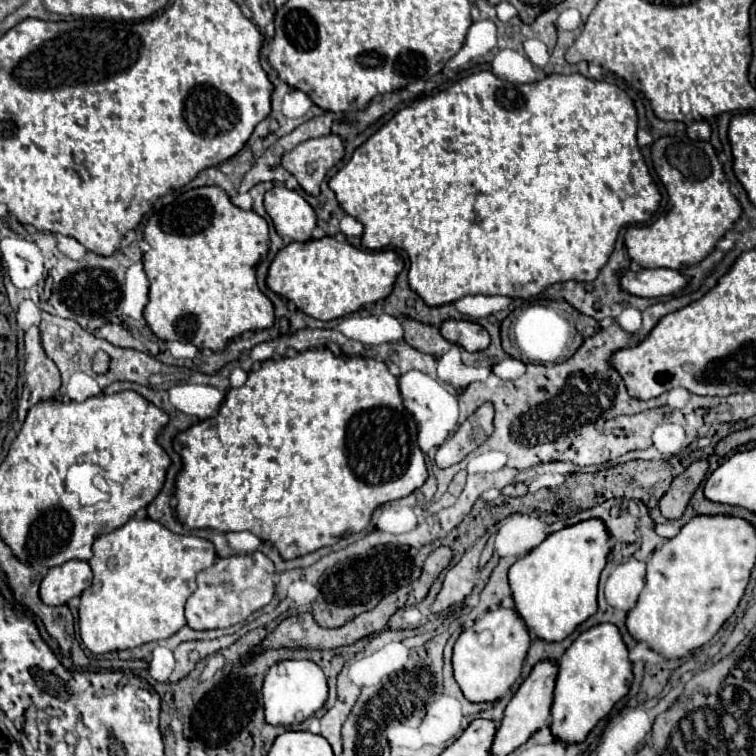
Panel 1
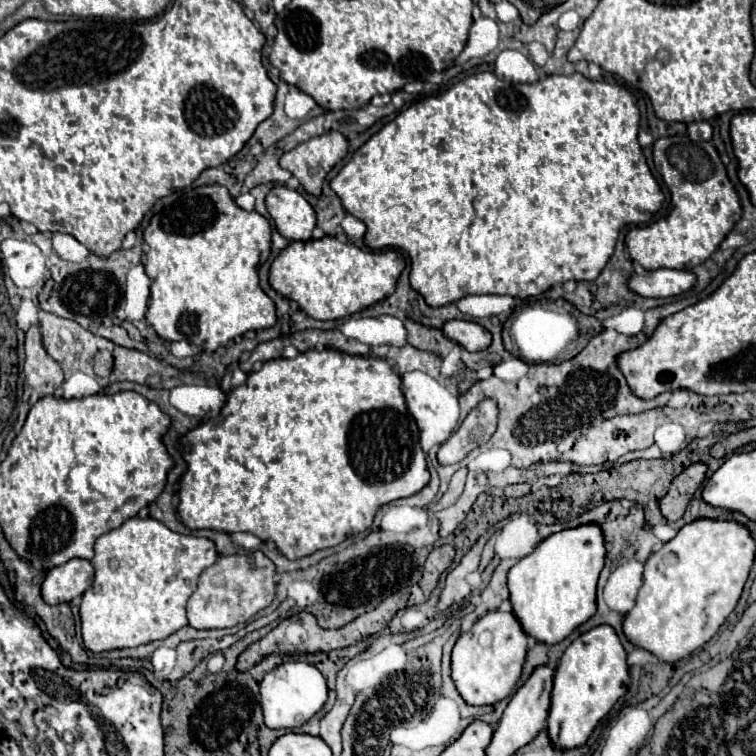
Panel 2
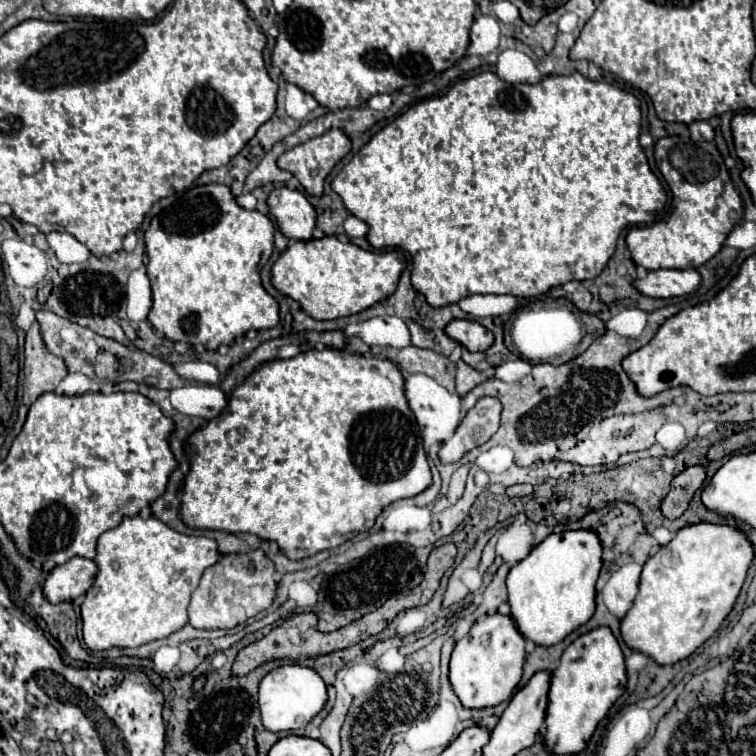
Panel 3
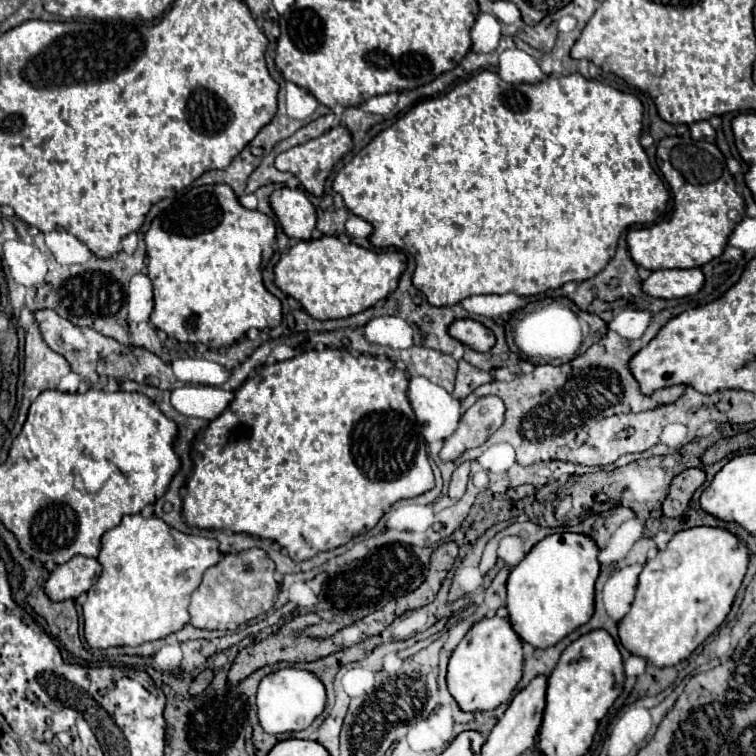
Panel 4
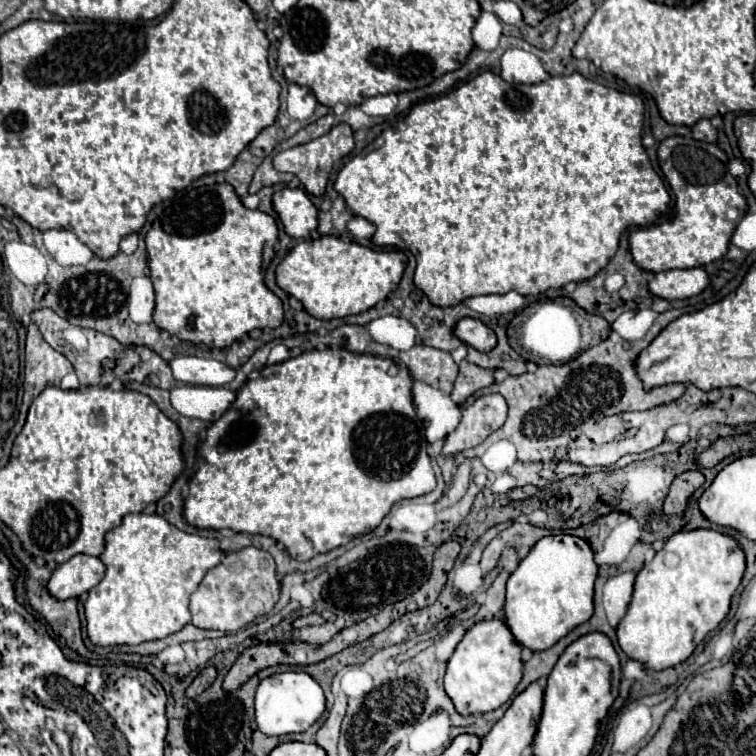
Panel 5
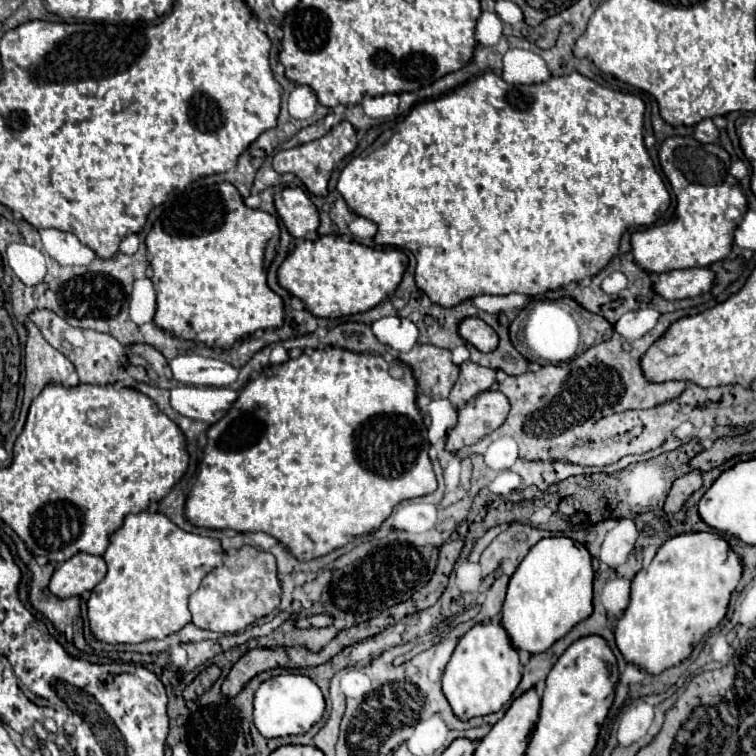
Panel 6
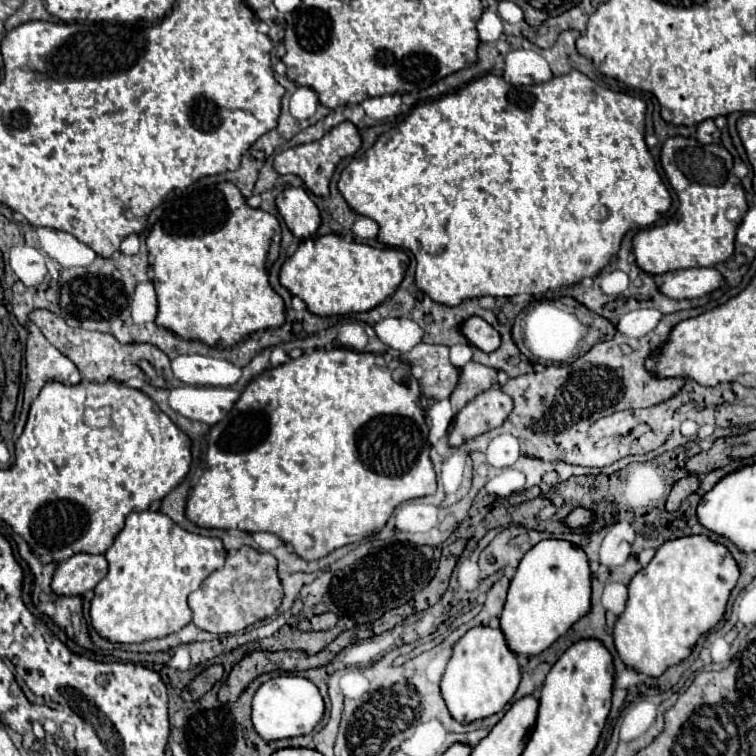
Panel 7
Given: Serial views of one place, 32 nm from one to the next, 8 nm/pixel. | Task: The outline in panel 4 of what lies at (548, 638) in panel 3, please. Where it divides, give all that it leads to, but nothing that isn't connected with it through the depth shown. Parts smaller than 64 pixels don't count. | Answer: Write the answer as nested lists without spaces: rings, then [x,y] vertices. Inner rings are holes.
[[[550,534],[540,540],[508,576],[508,620],[522,642],[550,648],[594,614],[594,582],[600,564],[592,538],[582,534]]]

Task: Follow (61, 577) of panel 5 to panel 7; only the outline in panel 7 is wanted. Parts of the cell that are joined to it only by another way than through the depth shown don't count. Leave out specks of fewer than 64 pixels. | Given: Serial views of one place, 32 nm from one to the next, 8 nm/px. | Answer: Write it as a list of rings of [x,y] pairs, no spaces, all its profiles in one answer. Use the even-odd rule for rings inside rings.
[[[74,554],[58,564],[52,590],[60,596],[74,596],[94,590],[96,584],[108,574],[104,554]]]

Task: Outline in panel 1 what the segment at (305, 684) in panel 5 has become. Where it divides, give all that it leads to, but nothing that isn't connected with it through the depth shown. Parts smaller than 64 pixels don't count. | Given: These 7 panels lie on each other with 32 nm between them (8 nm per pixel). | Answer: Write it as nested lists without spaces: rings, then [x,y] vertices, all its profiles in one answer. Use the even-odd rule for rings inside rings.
[[[284,660],[274,664],[262,684],[262,700],[266,722],[272,726],[292,726],[314,716],[328,698],[324,672],[310,660]]]

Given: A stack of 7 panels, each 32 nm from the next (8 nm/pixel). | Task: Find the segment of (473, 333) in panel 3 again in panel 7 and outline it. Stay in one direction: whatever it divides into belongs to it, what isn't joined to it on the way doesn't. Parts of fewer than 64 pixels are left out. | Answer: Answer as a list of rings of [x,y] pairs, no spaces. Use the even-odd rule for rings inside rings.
[[[480,316],[468,318],[464,322],[464,326],[462,326],[462,332],[470,340],[470,344],[480,348],[482,352],[494,352],[496,348],[500,348],[500,334],[498,334],[498,330],[494,330]]]

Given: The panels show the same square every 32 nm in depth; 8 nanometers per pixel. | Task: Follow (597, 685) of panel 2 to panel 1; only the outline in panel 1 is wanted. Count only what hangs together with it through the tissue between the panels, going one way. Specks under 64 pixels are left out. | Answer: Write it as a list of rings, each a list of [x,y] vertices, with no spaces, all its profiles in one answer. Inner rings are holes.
[[[598,624],[582,632],[564,656],[558,660],[558,676],[552,702],[552,736],[570,746],[586,740],[590,730],[612,710],[612,706],[628,694],[632,682],[632,664],[622,636],[614,624]]]

